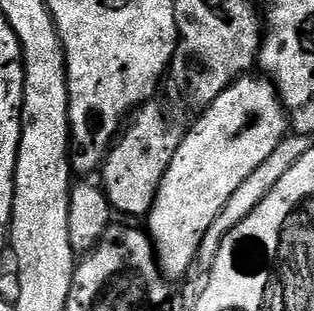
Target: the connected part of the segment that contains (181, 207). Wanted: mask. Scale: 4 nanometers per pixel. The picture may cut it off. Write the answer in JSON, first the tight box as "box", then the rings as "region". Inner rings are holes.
{"box":[147,77,287,280],"region":[[[253,77],[236,79],[198,114],[201,116],[198,117],[197,124],[194,127],[192,124],[186,130],[183,141],[167,165],[167,173],[147,216],[147,234],[153,240],[157,266],[166,280],[181,279],[189,270],[194,270],[203,237],[207,229],[211,229],[215,217],[223,213],[223,205],[231,201],[231,193],[243,185],[248,174],[275,150],[275,145],[279,145],[279,141],[287,134],[285,105],[280,101],[276,90],[264,78],[249,78]]]}

